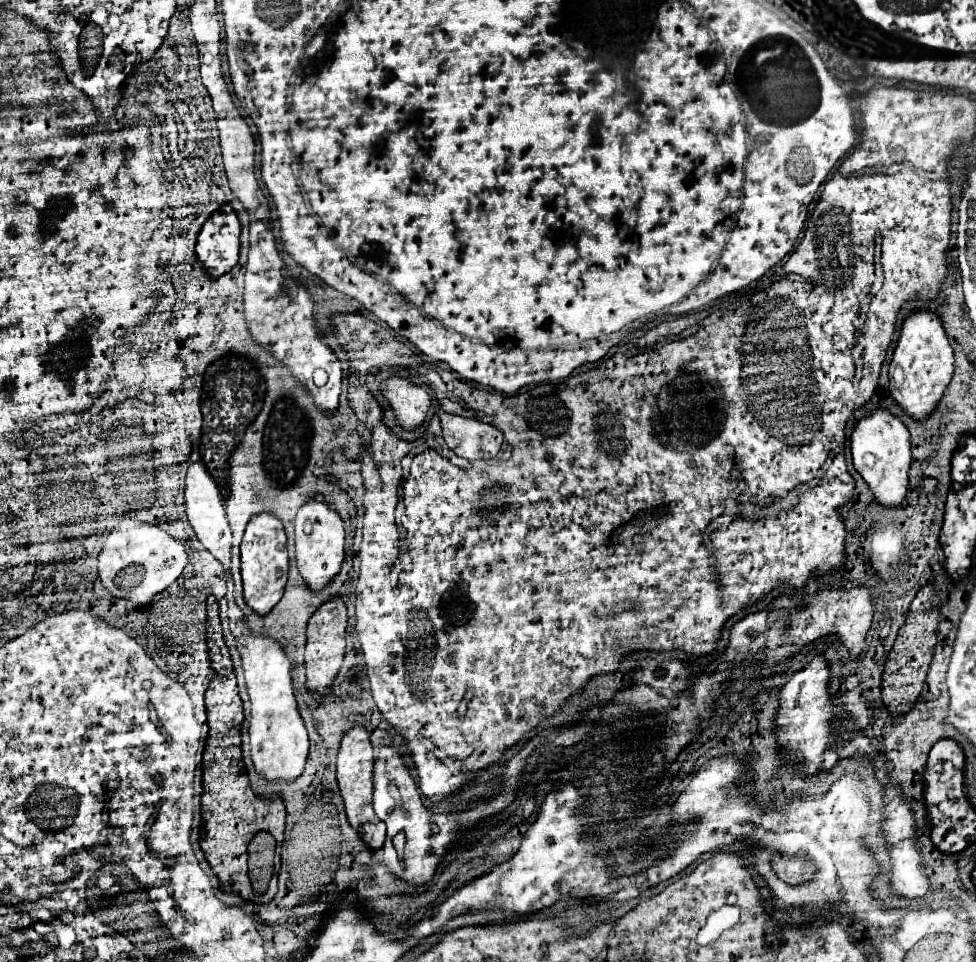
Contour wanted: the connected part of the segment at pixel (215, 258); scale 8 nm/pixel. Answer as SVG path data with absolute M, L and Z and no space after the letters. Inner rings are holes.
M230 205L216 211L202 227L196 243L196 257L210 279L228 273L238 263L240 221Z

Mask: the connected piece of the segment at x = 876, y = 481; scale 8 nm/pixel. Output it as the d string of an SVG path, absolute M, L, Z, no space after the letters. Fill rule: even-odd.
M876 409L872 415L858 421L852 433L852 457L854 469L868 483L874 499L884 507L900 507L908 493L908 471L912 465L910 433L900 419L890 415L886 409Z

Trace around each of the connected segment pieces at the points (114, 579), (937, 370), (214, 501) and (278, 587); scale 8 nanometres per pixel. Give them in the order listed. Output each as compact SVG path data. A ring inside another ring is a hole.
M122 519L106 537L98 555L98 577L114 597L134 601L136 605L148 605L156 593L166 591L180 577L186 561L188 555L184 545L160 527L138 519Z
M916 311L916 313L910 313L906 317L906 321L902 325L900 341L896 345L896 351L894 351L894 357L892 357L892 363L890 363L890 379L894 377L896 369L902 371L904 383L902 383L900 389L896 389L894 383L892 383L892 387L890 387L892 399L902 407L904 413L908 413L910 417L914 417L918 421L924 421L936 409L940 399L944 397L944 391L950 385L952 375L954 375L954 353L952 353L952 347L948 343L948 337L946 337L946 331L942 327L942 321L934 313L930 313L930 311Z
M202 463L190 465L186 473L184 505L186 517L198 539L202 527L228 527L220 487L214 483L212 475L204 469Z
M260 513L250 519L244 539L242 539L242 583L244 583L244 601L260 617L270 613L270 609L282 599L286 577L288 577L288 551L286 551L286 533L282 523L270 515Z

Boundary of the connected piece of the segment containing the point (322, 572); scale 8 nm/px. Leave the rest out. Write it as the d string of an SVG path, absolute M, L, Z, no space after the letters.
M310 499L296 515L296 563L308 589L322 591L338 575L344 563L344 525L338 513L324 501Z

